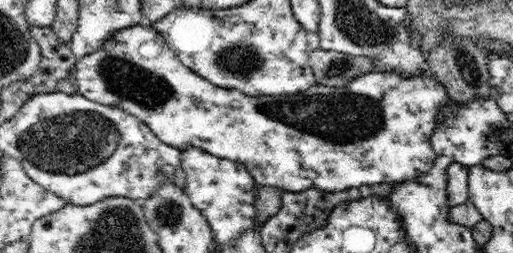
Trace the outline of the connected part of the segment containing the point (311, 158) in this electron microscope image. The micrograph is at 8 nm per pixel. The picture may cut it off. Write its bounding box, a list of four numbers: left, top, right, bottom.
[71,22,450,193]

